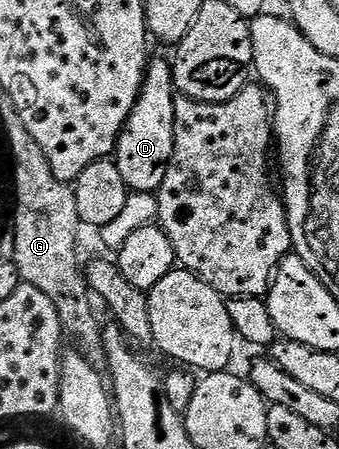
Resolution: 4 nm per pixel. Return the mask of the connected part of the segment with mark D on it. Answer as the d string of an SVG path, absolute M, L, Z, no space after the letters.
M153 58L148 64L148 70L144 72L144 84L138 93L138 101L126 121L124 132L120 134L114 156L118 173L122 173L122 181L126 181L129 192L155 193L160 190L162 181L166 177L166 169L170 165L170 157L174 153L174 101L176 97L171 62L167 58L165 60Z

